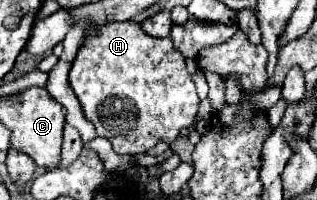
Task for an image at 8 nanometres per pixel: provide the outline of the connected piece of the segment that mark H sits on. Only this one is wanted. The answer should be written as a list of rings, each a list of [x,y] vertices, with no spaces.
[[[131,20],[109,22],[99,30],[91,30],[71,66],[69,84],[83,108],[85,118],[95,126],[97,136],[107,138],[117,154],[145,154],[157,142],[171,144],[183,128],[195,124],[199,98],[191,74],[185,68],[185,58],[173,48],[169,38],[153,40]]]

